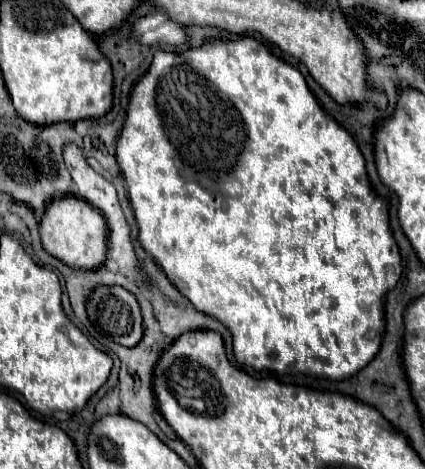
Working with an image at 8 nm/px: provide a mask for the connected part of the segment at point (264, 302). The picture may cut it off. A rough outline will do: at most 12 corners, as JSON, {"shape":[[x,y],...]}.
{"shape":[[253,37],[159,53],[141,247],[253,369],[345,379],[389,201]]}

